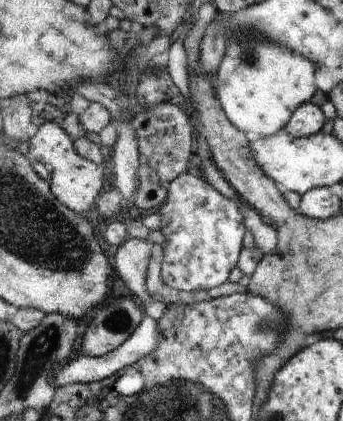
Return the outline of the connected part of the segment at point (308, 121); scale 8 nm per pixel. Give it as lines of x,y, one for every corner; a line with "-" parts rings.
309,101
301,104
293,112
289,122
282,129
292,137
303,138
316,135
323,128
323,124
325,124
323,111

